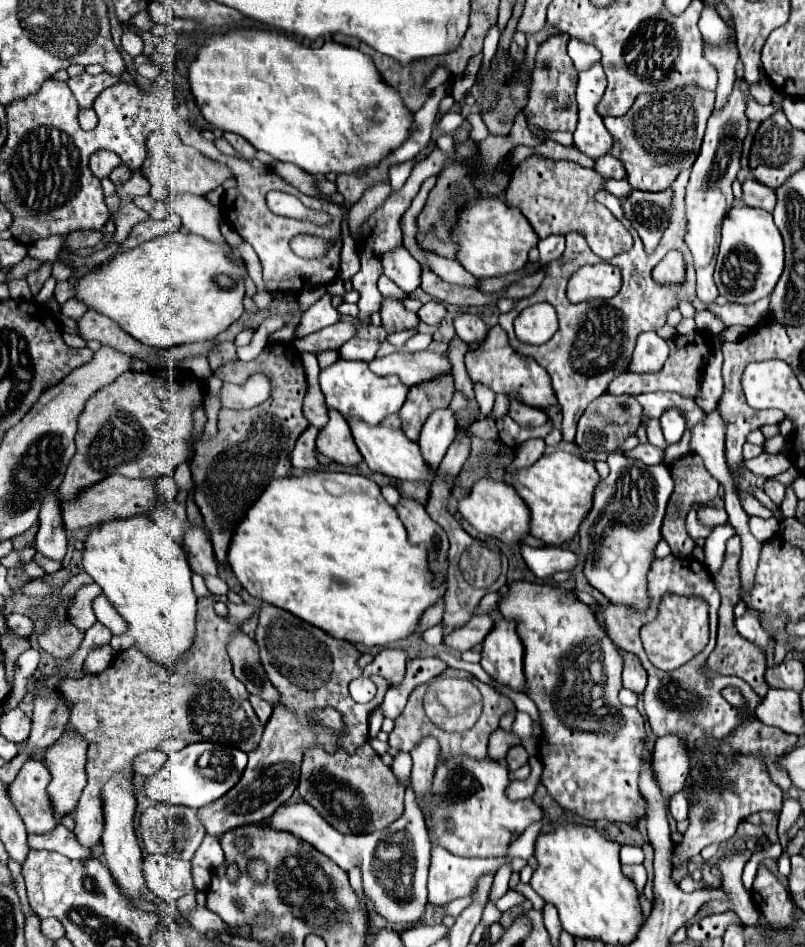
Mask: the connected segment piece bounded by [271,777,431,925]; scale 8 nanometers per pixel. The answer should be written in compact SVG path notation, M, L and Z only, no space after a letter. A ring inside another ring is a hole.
M411 777L407 779L405 793L405 813L383 831L373 831L369 835L343 835L335 831L311 805L307 803L285 803L271 815L271 827L281 831L291 831L303 841L317 847L323 855L333 859L343 871L353 867L361 869L363 891L373 903L375 911L387 923L419 923L423 921L427 907L427 869L431 841L427 837L427 827L423 829L423 813L415 805L415 793L411 787Z

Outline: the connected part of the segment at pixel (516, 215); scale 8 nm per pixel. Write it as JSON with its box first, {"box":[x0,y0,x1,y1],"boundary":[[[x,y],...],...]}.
{"box":[451,197,539,279],"boundary":[[[479,197],[479,201],[463,207],[463,215],[459,215],[455,231],[451,231],[451,241],[457,249],[455,259],[479,279],[519,271],[527,263],[529,251],[537,245],[539,237],[519,209],[507,207],[499,197]]]}

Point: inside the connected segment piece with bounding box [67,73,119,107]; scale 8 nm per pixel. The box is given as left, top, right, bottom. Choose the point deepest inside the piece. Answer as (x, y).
(85, 87)

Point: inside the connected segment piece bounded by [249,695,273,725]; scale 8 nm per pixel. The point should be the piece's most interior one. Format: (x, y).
(263, 709)

